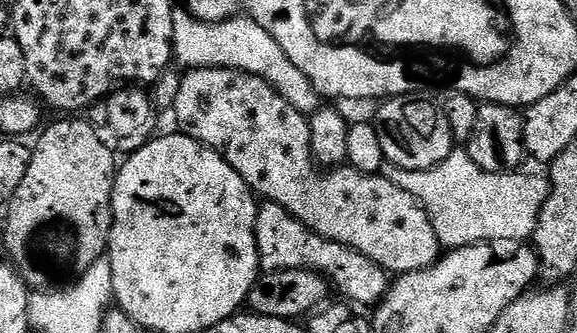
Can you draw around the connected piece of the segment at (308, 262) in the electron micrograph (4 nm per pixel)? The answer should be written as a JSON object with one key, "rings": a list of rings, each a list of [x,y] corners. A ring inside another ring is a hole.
{"rings":[[[274,201],[258,204],[255,239],[257,240],[257,254],[265,273],[295,271],[296,269],[310,269],[316,273],[322,273],[331,282],[332,288],[336,292],[338,289],[346,297],[342,298],[354,306],[376,306],[387,296],[391,288],[390,274],[380,269],[371,259],[367,259],[367,255],[343,243],[323,239],[323,235],[308,229],[304,223],[295,219],[282,205]]]}

